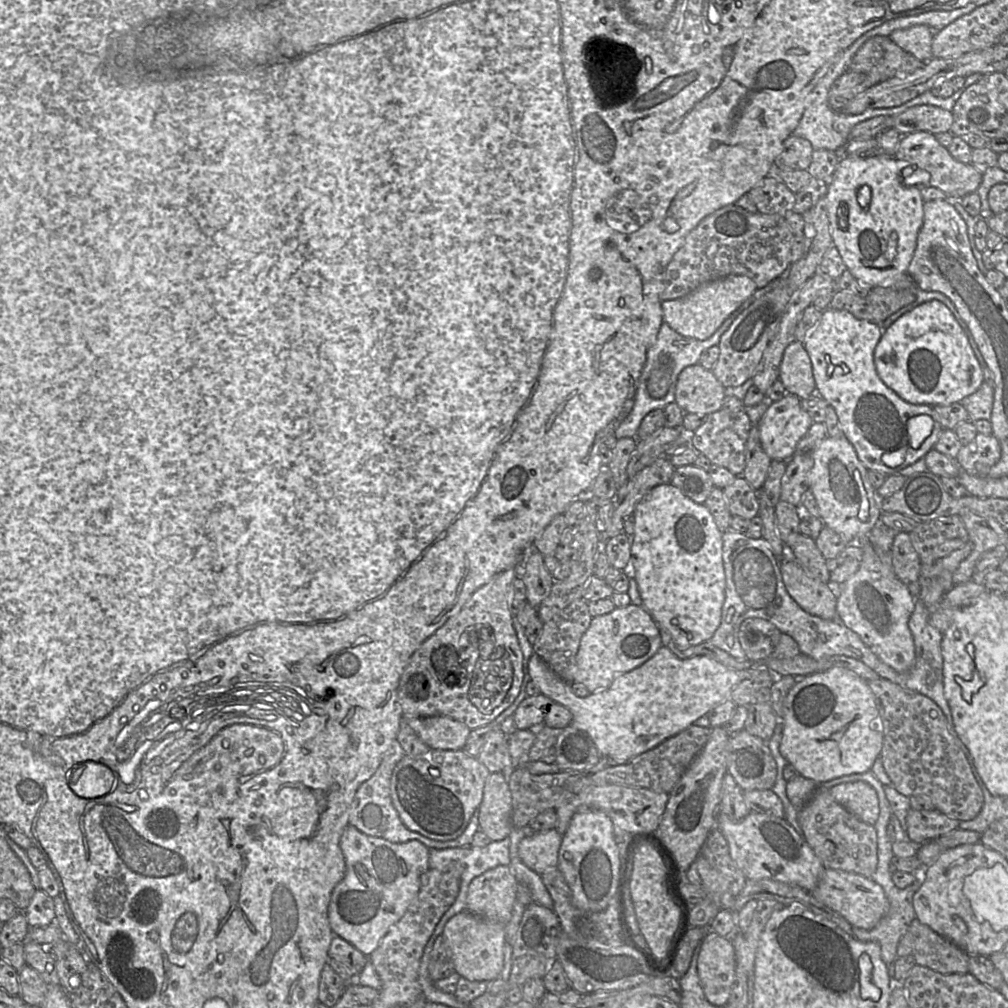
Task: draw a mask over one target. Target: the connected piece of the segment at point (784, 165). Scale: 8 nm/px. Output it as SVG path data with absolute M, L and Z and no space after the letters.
M791 134L784 140L782 151L775 157L774 165L781 170L808 169L813 151L814 148L807 139Z

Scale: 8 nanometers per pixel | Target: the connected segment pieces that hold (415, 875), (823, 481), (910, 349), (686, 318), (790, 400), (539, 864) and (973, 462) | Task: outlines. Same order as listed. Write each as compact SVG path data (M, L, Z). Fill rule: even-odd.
M348 825L343 831L340 847L345 858L346 873L332 891L328 906L329 923L334 935L340 936L368 957L417 896L421 876L430 868L430 850L417 840L392 843L384 838L369 836L353 825Z
M827 436L811 455L813 467L808 484L818 503L820 519L849 543L868 536L883 512L878 506L880 497L869 481L868 469L859 460L853 445L845 436Z
M939 300L924 302L893 322L874 351L880 379L911 404L948 406L978 390L984 381L969 340L949 308Z
M728 275L707 282L681 298L662 301L662 322L682 336L708 339L756 289L755 282L744 275Z
M786 394L769 405L757 424L763 450L772 460L788 461L812 423L801 407L801 399Z
M555 828L536 831L520 841L519 857L527 867L540 875L557 868L562 837Z
M977 433L976 437L959 451L956 462L961 470L972 476L987 476L988 470L1001 458L999 441L991 435Z

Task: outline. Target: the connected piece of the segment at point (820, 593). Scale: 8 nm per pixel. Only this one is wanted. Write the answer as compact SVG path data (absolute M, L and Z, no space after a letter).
M780 560L780 569L787 592L804 611L825 620L839 617L837 597L828 584L809 577L795 560Z

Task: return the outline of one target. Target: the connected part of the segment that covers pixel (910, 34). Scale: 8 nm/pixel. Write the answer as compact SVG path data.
M916 25L893 31L888 37L901 49L916 59L927 62L932 56L932 40L935 31L926 25Z

